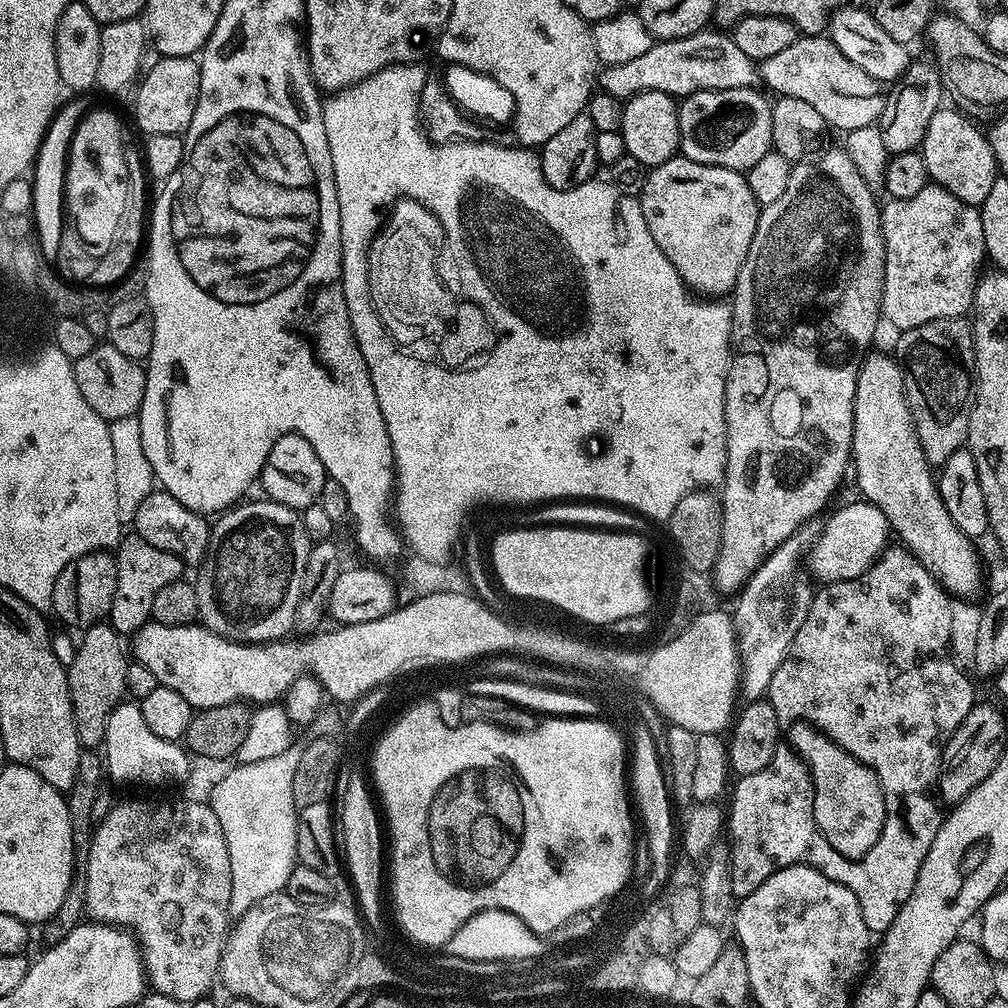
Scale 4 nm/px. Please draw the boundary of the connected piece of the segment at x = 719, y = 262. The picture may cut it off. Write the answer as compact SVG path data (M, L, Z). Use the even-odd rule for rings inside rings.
M677 154L649 171L646 186L642 186L638 199L642 218L646 218L646 226L650 226L654 242L658 242L658 250L670 258L689 289L698 294L710 292L708 294L716 298L721 297L722 292L728 294L735 289L742 262L746 262L746 254L750 254L750 242L754 242L754 230L762 211L744 172L694 162Z

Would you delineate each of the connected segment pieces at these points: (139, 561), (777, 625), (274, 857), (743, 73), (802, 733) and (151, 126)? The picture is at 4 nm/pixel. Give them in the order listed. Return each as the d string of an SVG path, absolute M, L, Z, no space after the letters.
M135 534L125 535L114 555L118 570L118 586L114 590L110 623L112 629L120 633L121 637L128 638L152 620L152 607L158 590L162 590L162 586L170 582L181 579L182 562L174 554L158 550L158 546L150 546L150 542Z
M819 523L802 525L756 567L747 584L739 589L740 601L734 611L734 623L742 663L742 690L748 694L749 701L761 699L767 693L770 678L774 678L774 670L782 666L794 642L794 634L798 634L798 630L802 630L802 622L806 622L806 614L814 595L814 584L806 567L806 557L821 533Z
M289 750L263 762L236 764L216 784L210 806L222 826L230 854L230 913L238 918L262 898L284 892L296 858L294 770L299 751Z
M712 31L695 32L686 38L656 40L646 54L633 58L631 62L601 67L599 91L607 96L617 96L623 102L639 92L665 92L673 98L683 98L701 90L713 92L753 87L758 80L757 65L734 46L731 35L724 33L723 36Z
M793 719L789 724L791 725L789 728L787 725L784 732L787 745L808 766L812 776L815 824L823 837L830 843L830 846L838 851L838 854L842 854L843 857L851 860L860 860L878 842L882 826L887 823L885 794L881 788L881 783L878 782L877 775L864 763L858 762L844 747L834 743L830 737L809 723L808 720Z
M160 56L157 61L149 72L147 69L143 73L135 89L136 124L144 131L145 137L154 134L178 136L187 132L198 106L200 61L196 56Z

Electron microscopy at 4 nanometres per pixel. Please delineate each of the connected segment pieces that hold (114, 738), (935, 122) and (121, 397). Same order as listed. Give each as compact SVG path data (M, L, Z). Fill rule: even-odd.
M121 701L107 719L102 741L104 763L107 775L122 784L142 784L144 786L162 786L184 781L190 772L189 753L175 741L158 737L154 734L137 703Z
M941 106L934 118L930 118L930 126L926 126L924 141L918 151L924 157L931 183L940 184L950 190L954 198L962 198L967 204L979 206L986 202L990 186L998 179L996 150L993 141L989 137L987 140L962 113Z
M100 342L90 350L90 354L82 354L82 358L74 361L72 369L78 390L82 390L82 398L94 406L102 419L111 422L139 413L146 394L146 368L141 361L126 358L126 354L114 350L112 344Z

